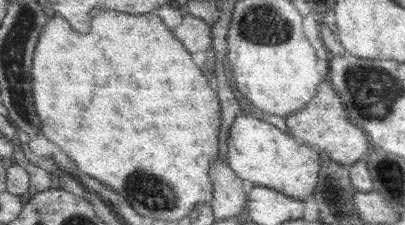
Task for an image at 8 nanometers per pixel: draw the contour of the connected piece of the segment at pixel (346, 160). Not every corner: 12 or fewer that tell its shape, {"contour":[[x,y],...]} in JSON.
{"contour":[[329,80],[285,117],[297,141],[345,167],[372,156]]}

